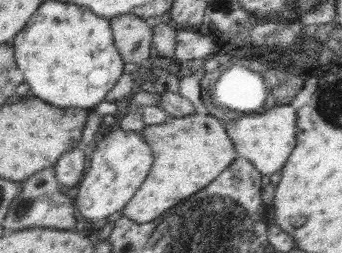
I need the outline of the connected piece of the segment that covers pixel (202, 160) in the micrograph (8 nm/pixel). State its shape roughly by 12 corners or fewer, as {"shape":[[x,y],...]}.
{"shape":[[203,112],[140,132],[154,153],[122,210],[155,220],[238,157]]}

